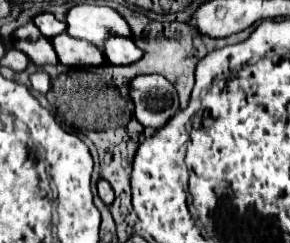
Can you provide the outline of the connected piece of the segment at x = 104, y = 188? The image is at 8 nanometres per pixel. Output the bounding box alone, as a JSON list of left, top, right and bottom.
[98,181,114,207]

